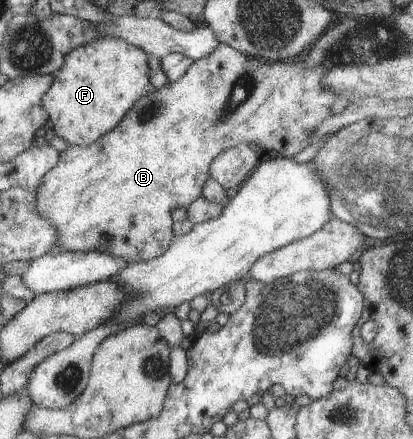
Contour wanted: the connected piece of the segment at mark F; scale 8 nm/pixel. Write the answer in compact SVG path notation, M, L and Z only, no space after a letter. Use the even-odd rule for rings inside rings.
M103 37L80 45L64 57L62 67L53 74L54 80L43 99L43 108L46 108L54 136L63 139L68 145L87 146L106 132L113 131L134 102L153 89L149 84L149 74L149 55L123 39Z

